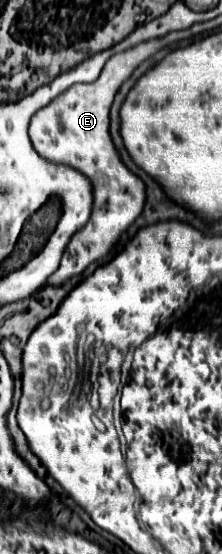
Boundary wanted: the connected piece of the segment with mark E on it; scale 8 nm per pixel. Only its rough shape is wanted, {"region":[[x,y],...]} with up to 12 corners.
{"region":[[192,30],[146,40],[32,116],[40,156],[88,176],[92,220],[46,286],[108,256],[142,214],[144,184],[108,132],[142,60]]}

